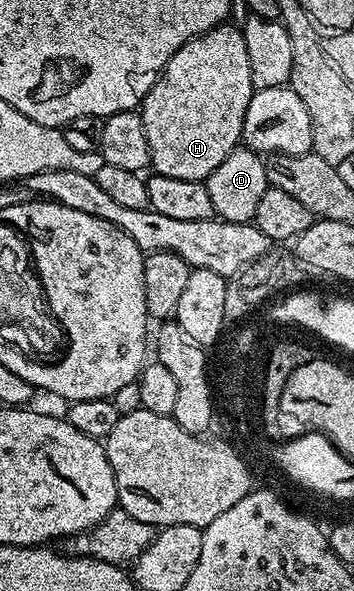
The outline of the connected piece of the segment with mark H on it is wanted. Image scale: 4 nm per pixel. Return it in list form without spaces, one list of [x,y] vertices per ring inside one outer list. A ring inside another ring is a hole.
[[[231,24],[217,26],[193,41],[186,42],[167,62],[153,88],[139,108],[149,145],[152,171],[173,179],[206,181],[214,168],[234,151],[243,135],[245,112],[254,94],[242,31]]]

